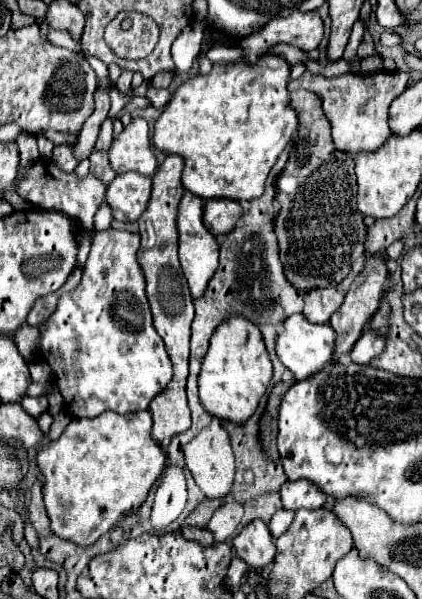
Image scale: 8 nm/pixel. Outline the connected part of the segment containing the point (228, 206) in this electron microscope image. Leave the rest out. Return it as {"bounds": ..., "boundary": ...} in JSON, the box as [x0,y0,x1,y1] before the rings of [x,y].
{"bounds":[204,199,244,235],"boundary":[[[208,199],[204,203],[204,225],[212,235],[230,233],[238,219],[242,217],[244,209],[238,201],[232,199]]]}

